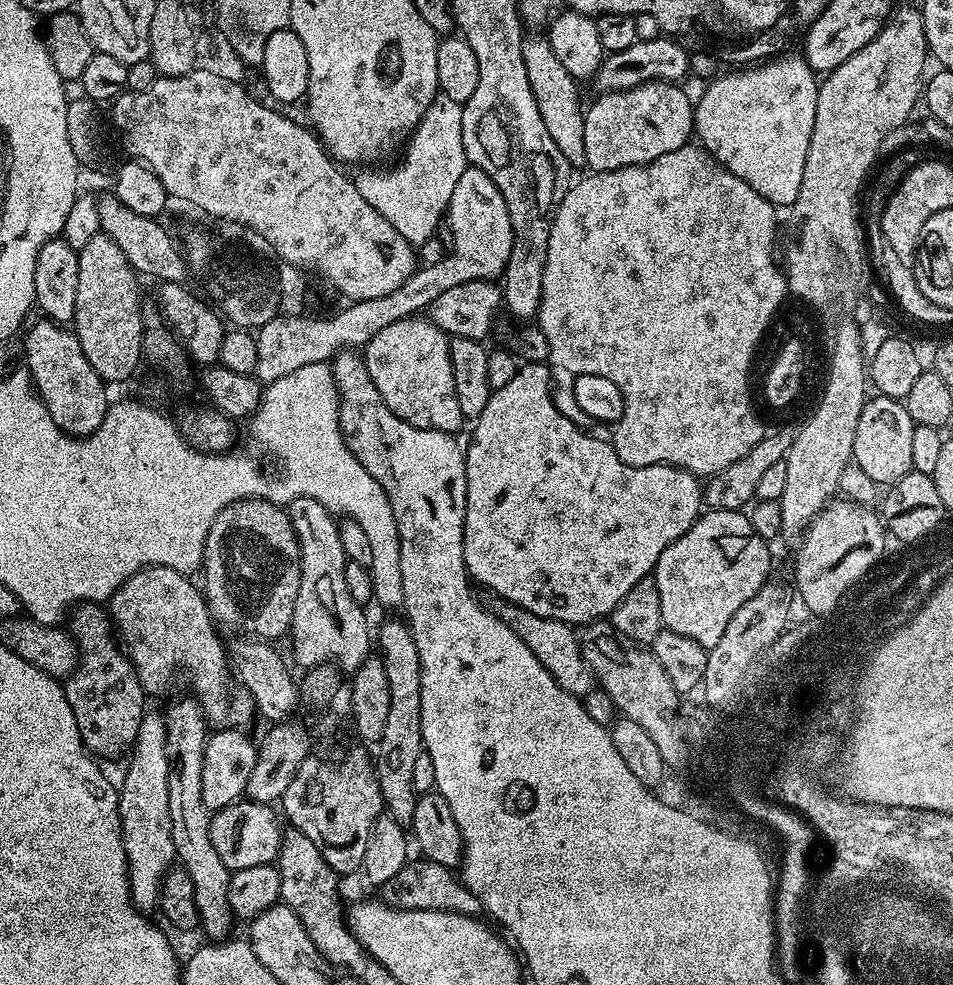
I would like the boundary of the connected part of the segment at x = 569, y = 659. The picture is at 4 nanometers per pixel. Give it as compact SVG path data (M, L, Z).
M504 602L499 606L500 619L508 623L510 630L514 630L514 634L518 634L518 638L522 638L522 642L526 642L530 650L534 650L534 658L538 658L538 662L546 666L546 670L554 678L554 682L562 686L562 690L577 698L583 698L592 691L594 677L588 668L588 663L584 661L578 632L573 625L563 624L554 618L542 618L538 614L530 614L516 604Z

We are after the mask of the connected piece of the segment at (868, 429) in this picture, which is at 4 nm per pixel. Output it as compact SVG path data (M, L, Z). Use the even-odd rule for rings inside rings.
M879 394L873 397L873 400L872 397L865 399L862 414L858 414L852 459L877 486L891 486L897 484L907 472L913 471L910 446L917 424L910 418L901 401Z

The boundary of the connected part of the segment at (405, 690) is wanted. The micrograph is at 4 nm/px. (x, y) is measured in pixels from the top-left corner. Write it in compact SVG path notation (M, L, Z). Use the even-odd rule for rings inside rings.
M403 619L388 620L381 626L380 636L378 632L378 655L386 670L390 690L390 711L386 717L386 726L374 745L374 767L387 815L408 826L414 818L414 806L418 795L412 785L414 762L423 749L424 739L422 738L422 674L418 646L414 646L412 632Z

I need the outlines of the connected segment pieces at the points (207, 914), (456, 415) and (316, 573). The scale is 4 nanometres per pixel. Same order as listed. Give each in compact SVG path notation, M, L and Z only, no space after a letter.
M188 696L174 701L162 712L166 726L166 762L170 786L170 838L174 838L179 867L184 868L186 874L190 874L190 882L194 882L194 902L200 915L199 927L204 928L209 941L220 942L231 933L228 931L234 925L228 897L232 872L224 865L222 858L218 858L214 842L210 842L212 818L202 798L202 766L204 751L210 739L210 728L200 709L199 700Z
M417 314L389 324L363 346L364 365L374 386L378 386L378 394L382 394L382 402L386 402L386 406L390 406L390 410L398 414L402 422L410 422L410 426L418 426L422 430L453 434L459 433L460 427L465 427L466 421L458 406L458 394L454 391L454 366L450 366L449 339L431 318Z
M305 496L293 500L286 511L300 543L300 585L290 629L292 652L301 669L335 664L341 673L355 673L373 651L374 636L368 633L365 609L346 590L346 557L337 517L322 502Z

